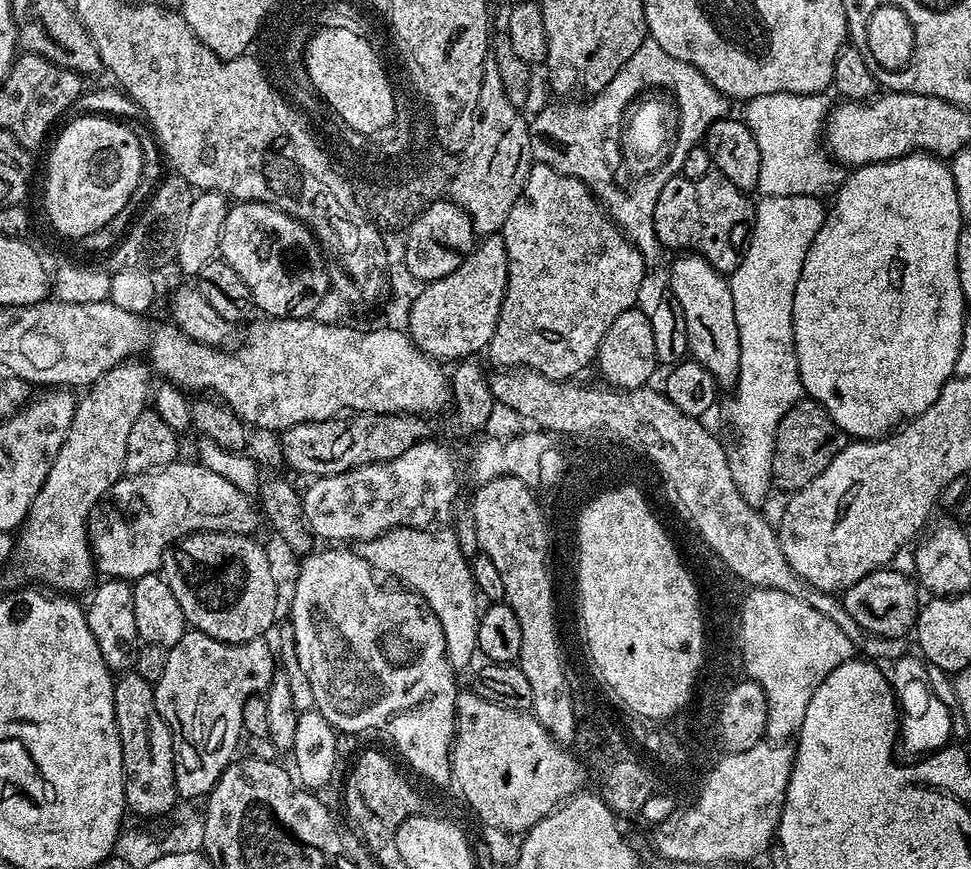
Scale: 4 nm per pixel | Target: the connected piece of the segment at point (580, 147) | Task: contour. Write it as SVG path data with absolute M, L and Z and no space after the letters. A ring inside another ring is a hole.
M645 38L642 46L634 50L634 54L614 74L614 78L602 91L595 93L591 97L589 104L572 104L576 102L560 102L564 104L548 104L537 116L532 116L530 123L538 132L528 132L529 134L542 134L544 138L534 140L530 144L546 144L544 152L540 154L541 164L549 164L554 170L558 170L567 176L578 178L582 183L588 185L589 190L596 195L596 199L604 206L604 211L612 217L612 220L636 249L644 255L645 265L652 266L652 263L659 258L662 253L662 245L654 234L654 205L658 203L658 194L662 194L662 186L670 182L679 172L682 162L686 162L686 154L697 147L707 137L708 128L715 120L725 119L729 115L729 101L722 95L710 81L692 64L682 62L678 58L670 58L658 42L651 38ZM664 82L664 92L670 96L680 96L682 102L682 140L680 140L680 152L674 156L670 162L668 170L662 172L662 176L654 176L646 180L644 184L638 184L632 192L632 202L628 202L622 194L612 194L610 190L610 180L608 180L608 170L604 168L602 162L602 148L600 148L600 138L604 132L604 126L614 126L622 106L626 100L642 86L646 84L662 84Z

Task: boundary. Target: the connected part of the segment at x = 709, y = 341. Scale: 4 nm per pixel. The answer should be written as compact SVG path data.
M680 254L672 264L671 295L682 302L686 314L686 338L691 359L698 361L710 374L714 374L721 389L735 389L736 380L740 377L740 338L738 322L734 318L736 297L732 295L731 283L701 256Z

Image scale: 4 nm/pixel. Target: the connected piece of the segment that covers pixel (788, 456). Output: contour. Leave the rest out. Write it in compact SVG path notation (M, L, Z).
M802 398L793 408L786 410L782 422L778 422L776 441L772 451L772 475L775 483L791 494L805 488L832 459L837 456L846 443L846 433L830 418L830 414L816 400Z

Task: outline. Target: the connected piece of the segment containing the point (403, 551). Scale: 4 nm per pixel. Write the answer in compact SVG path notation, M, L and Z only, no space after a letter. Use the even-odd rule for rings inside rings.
M440 526L435 530L432 528L391 528L388 532L383 532L381 536L375 536L372 540L366 540L355 545L354 551L357 555L361 556L368 565L370 565L377 573L383 574L383 572L389 572L392 576L397 576L401 580L401 585L407 586L411 591L418 593L420 597L430 606L430 610L434 610L434 614L438 618L438 622L442 622L442 630L444 631L444 637L446 638L446 658L450 662L450 666L453 670L461 670L460 668L471 669L473 667L472 659L477 659L478 649L476 643L478 642L478 626L480 625L480 612L478 607L476 608L476 600L478 601L478 593L476 591L476 583L472 580L472 566L469 559L465 557L460 547L458 546L455 531L451 527Z

